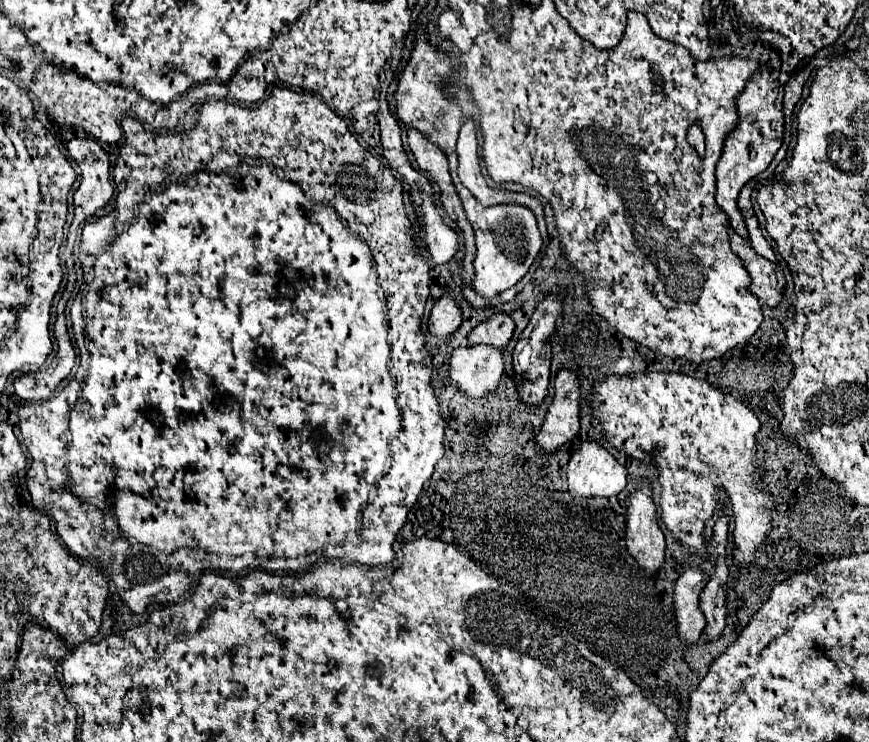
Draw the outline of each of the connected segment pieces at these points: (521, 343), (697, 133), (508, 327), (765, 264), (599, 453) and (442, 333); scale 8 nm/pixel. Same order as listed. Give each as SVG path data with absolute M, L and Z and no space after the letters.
M551 294L547 296L535 310L535 314L531 316L527 328L523 330L521 338L517 340L513 358L513 372L519 378L519 386L515 386L517 394L519 394L519 402L529 404L529 406L541 406L545 396L547 396L547 388L549 388L549 362L551 362L551 344L549 344L549 336L555 330L555 318L559 316L561 310L561 296L559 294Z
M693 124L691 128L689 128L689 134L687 134L687 140L691 142L691 146L695 146L695 150L703 156L703 142L705 142L705 138L703 138L703 132L701 132L701 128L697 126L697 124Z
M495 314L487 322L481 322L479 326L475 326L471 330L471 334L467 336L467 342L469 342L469 346L489 344L495 348L503 348L511 340L513 328L515 328L515 324L509 314Z
M731 230L731 236L729 236L729 244L731 244L731 250L741 258L745 270L751 276L749 292L753 296L757 296L759 302L763 302L763 304L767 304L771 308L779 306L787 298L785 296L785 278L783 278L783 272L775 264L771 264L769 260L757 256L753 252L749 240L741 238L733 230Z
M583 442L567 466L571 496L615 496L627 484L627 470L597 442Z
M443 296L433 304L433 310L427 320L427 328L433 336L445 338L453 334L461 324L461 308L451 296Z

